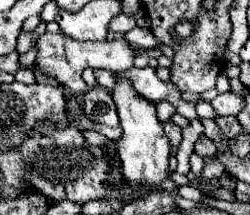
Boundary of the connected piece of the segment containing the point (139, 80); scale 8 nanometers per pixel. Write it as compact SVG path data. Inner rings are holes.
M144 67L144 69L128 69L124 71L124 77L132 81L132 85L136 87L136 91L146 97L148 101L170 101L180 115L184 115L186 119L196 119L196 109L194 109L194 103L186 103L180 99L180 91L178 87L172 83L172 81L162 81L158 79L156 71L152 67Z

